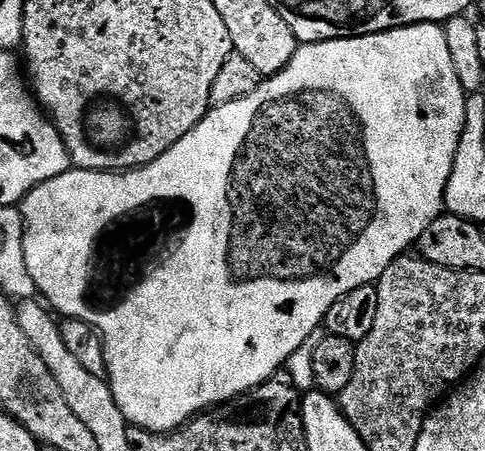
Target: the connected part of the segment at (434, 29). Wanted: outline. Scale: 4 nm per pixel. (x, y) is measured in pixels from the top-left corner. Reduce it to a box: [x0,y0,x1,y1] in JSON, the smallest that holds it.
[20,23,468,433]

